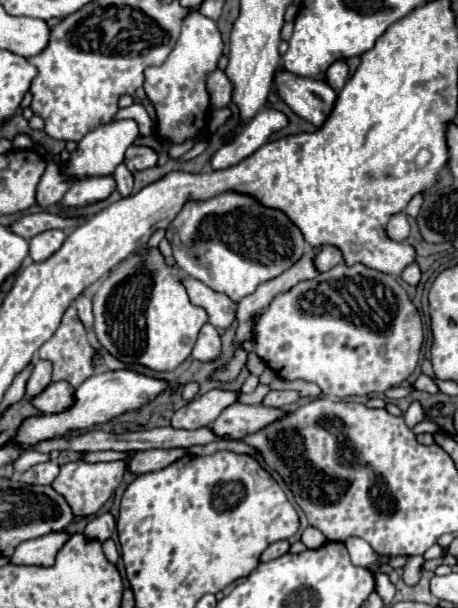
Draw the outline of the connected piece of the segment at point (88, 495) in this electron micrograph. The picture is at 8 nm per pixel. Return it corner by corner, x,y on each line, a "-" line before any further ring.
79,460
79,462
63,464
51,486
55,492
59,492
71,504
71,510
77,518
79,516
91,516
111,498
111,494
115,492
115,488
119,486
119,482
123,478
123,472
125,472
123,460
97,462
97,464
87,464
87,462

